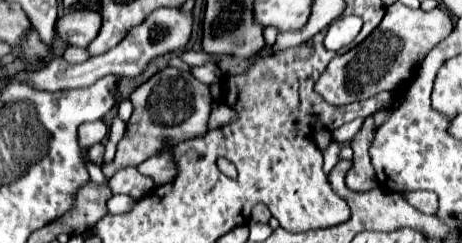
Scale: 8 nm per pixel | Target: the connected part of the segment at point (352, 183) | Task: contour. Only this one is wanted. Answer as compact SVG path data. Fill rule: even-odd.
M374 115L369 116L361 131L350 141L353 149L353 167L347 173L347 183L353 191L371 191L377 187L375 171L371 167L369 147L375 133Z

